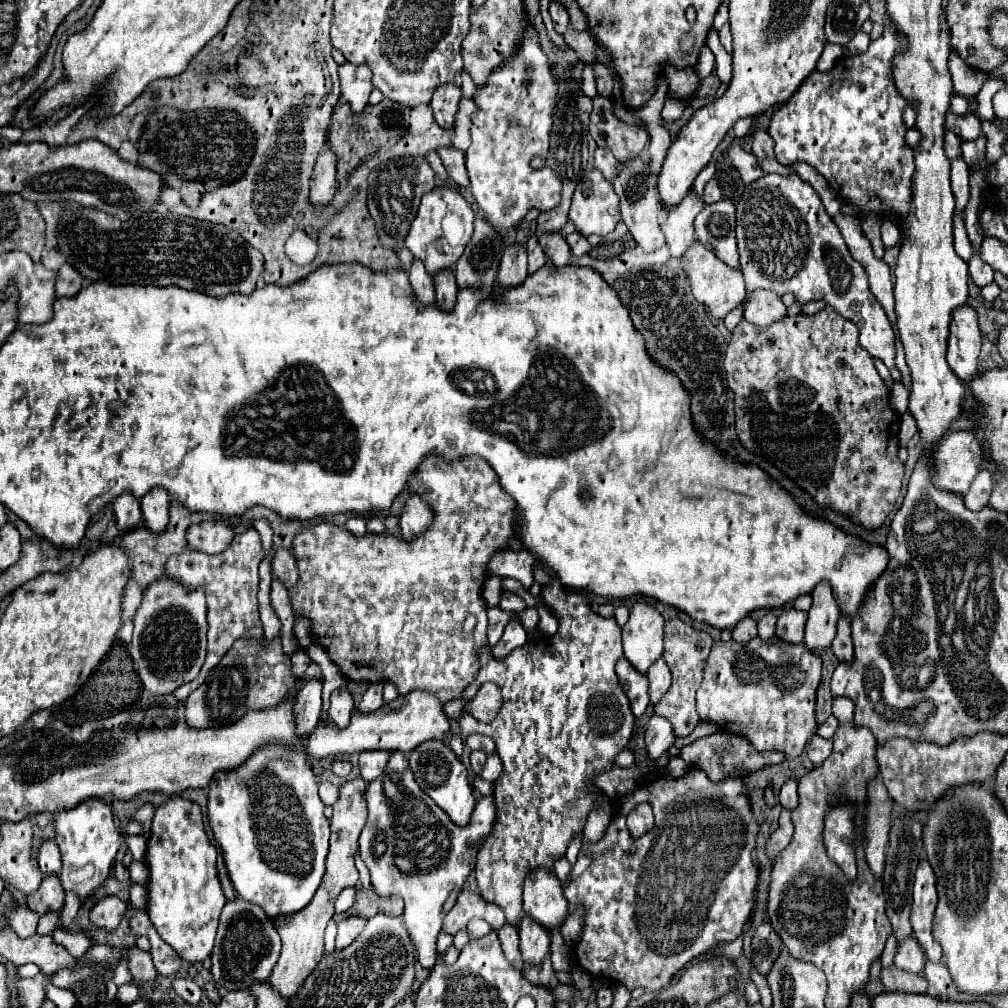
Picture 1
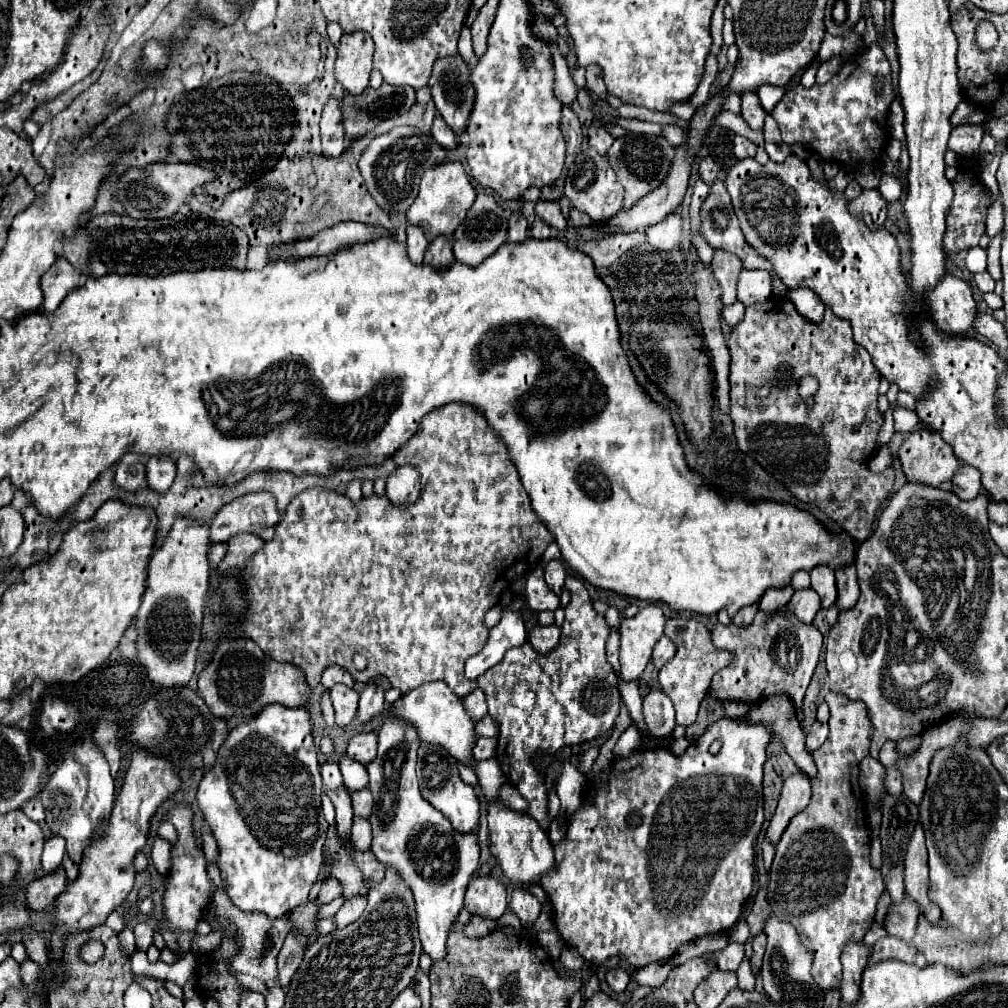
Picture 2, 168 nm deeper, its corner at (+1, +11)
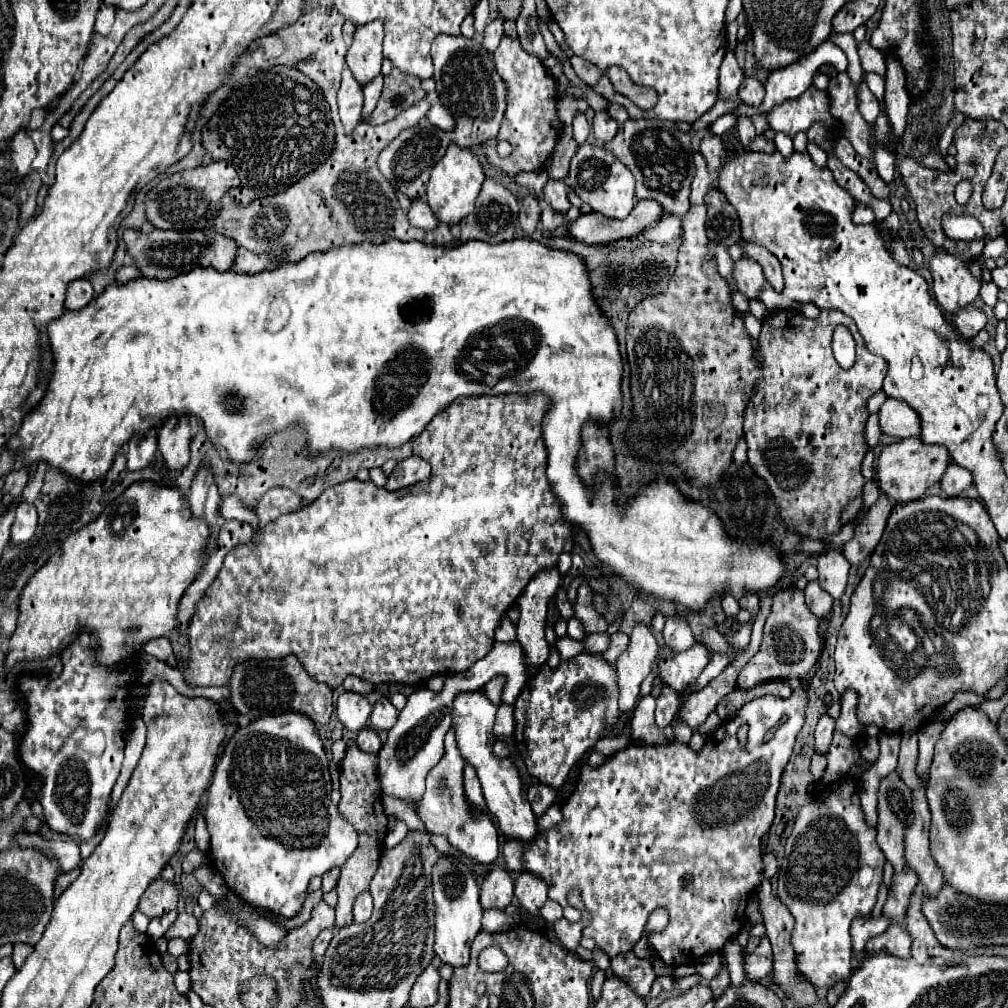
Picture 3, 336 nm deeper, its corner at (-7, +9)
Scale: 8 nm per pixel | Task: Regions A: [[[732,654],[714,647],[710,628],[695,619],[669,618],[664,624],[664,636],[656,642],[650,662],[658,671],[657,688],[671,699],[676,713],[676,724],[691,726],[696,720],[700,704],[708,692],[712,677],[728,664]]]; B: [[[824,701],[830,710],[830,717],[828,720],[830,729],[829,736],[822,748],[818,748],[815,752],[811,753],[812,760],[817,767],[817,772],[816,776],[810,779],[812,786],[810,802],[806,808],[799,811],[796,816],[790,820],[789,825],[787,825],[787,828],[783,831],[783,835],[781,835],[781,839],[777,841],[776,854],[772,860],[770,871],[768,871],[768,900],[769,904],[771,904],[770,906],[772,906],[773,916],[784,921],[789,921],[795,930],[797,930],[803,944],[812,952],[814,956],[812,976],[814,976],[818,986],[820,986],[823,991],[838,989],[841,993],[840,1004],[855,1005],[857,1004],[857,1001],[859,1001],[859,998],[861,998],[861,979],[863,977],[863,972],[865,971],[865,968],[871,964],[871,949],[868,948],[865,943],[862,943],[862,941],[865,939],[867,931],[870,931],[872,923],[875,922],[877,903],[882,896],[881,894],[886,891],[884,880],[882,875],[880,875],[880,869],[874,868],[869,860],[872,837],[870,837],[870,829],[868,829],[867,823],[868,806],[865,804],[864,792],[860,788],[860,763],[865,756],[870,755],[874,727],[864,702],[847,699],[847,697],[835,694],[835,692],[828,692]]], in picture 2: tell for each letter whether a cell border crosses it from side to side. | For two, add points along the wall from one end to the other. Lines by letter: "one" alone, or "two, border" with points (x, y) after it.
A: two, border (664, 635), (675, 646), (675, 653), (657, 670)
B: two, border (861, 943), (851, 942), (842, 951), (840, 956), (841, 979), (838, 989)

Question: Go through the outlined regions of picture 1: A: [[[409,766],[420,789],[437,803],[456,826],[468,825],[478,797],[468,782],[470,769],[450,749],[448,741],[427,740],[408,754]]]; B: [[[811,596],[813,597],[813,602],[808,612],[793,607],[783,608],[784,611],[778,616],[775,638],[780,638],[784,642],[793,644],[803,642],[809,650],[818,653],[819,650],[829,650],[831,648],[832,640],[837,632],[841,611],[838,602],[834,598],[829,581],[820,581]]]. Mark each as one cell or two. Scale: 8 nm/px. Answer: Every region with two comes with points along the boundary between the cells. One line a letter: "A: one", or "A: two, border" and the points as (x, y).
A: one
B: two, border (807, 612), (804, 627), (803, 641)

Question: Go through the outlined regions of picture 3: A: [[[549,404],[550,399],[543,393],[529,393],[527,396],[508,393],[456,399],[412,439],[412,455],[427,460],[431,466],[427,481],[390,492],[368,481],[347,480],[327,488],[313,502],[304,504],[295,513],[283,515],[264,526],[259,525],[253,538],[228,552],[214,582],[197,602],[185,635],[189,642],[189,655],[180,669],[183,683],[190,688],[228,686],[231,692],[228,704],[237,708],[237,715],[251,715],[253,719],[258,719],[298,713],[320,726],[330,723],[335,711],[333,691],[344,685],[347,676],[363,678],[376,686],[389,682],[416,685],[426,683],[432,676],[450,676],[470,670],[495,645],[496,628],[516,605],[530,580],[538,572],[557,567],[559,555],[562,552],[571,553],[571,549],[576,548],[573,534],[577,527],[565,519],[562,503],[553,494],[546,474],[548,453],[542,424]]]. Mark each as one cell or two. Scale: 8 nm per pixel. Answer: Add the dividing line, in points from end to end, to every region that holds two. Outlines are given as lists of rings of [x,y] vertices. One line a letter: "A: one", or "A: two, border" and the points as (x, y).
A: two, border (228, 685), (231, 670), (240, 661), (293, 654), (311, 675), (326, 682), (333, 689)

